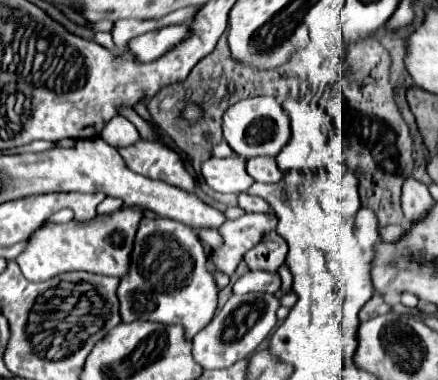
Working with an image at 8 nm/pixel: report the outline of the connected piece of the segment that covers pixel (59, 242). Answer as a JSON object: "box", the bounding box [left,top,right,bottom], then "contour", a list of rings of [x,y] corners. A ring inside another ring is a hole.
{"box":[16,207,142,281],"contour":[[[126,207],[116,213],[122,213],[122,221],[114,223],[110,213],[96,215],[90,221],[70,221],[70,223],[44,223],[32,233],[26,243],[26,249],[16,257],[24,277],[28,281],[48,281],[60,273],[68,271],[90,271],[100,275],[122,277],[128,271],[128,253],[142,219],[140,207]]]}

